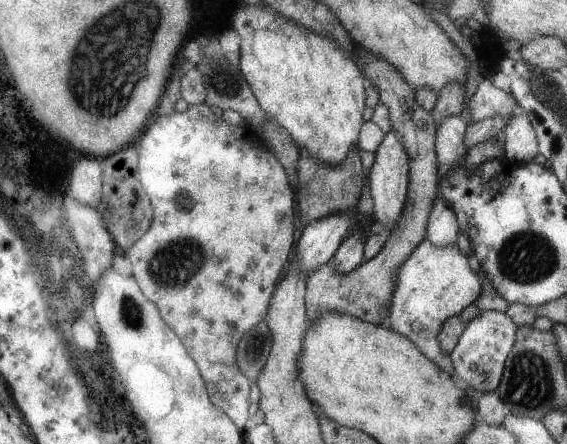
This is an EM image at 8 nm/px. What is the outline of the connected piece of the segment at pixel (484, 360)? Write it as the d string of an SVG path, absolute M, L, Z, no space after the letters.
M483 310L477 317L466 325L466 330L460 335L458 344L450 352L453 358L454 368L457 370L455 378L463 385L474 388L478 394L484 392L494 392L501 382L506 359L508 358L512 346L516 340L517 323L509 316L508 313L500 311Z

